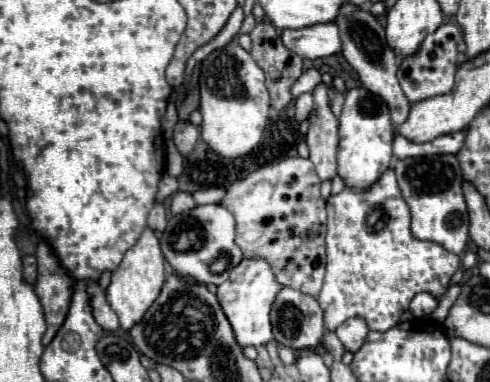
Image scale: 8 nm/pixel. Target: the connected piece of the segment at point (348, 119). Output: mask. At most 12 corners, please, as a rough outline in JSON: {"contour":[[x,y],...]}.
{"contour":[[347,91],[337,173],[349,189],[377,183],[395,125],[381,97]]}

